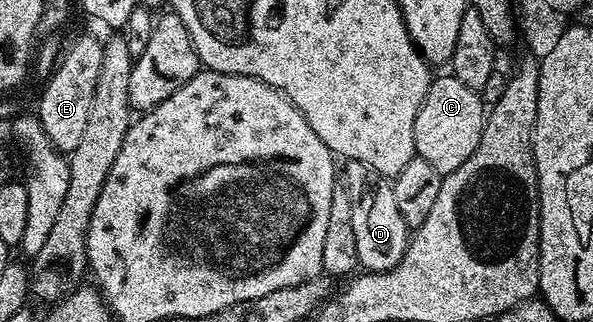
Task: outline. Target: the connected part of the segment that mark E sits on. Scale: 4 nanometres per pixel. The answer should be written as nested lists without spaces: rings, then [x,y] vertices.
[[[83,35],[71,43],[71,48],[62,52],[57,66],[51,72],[51,80],[43,87],[43,96],[39,99],[37,116],[41,125],[56,150],[69,153],[77,149],[81,137],[85,133],[85,124],[89,121],[89,109],[93,109],[93,93],[97,93],[97,77],[101,77],[101,57],[103,56],[103,43],[95,40],[91,35]]]

